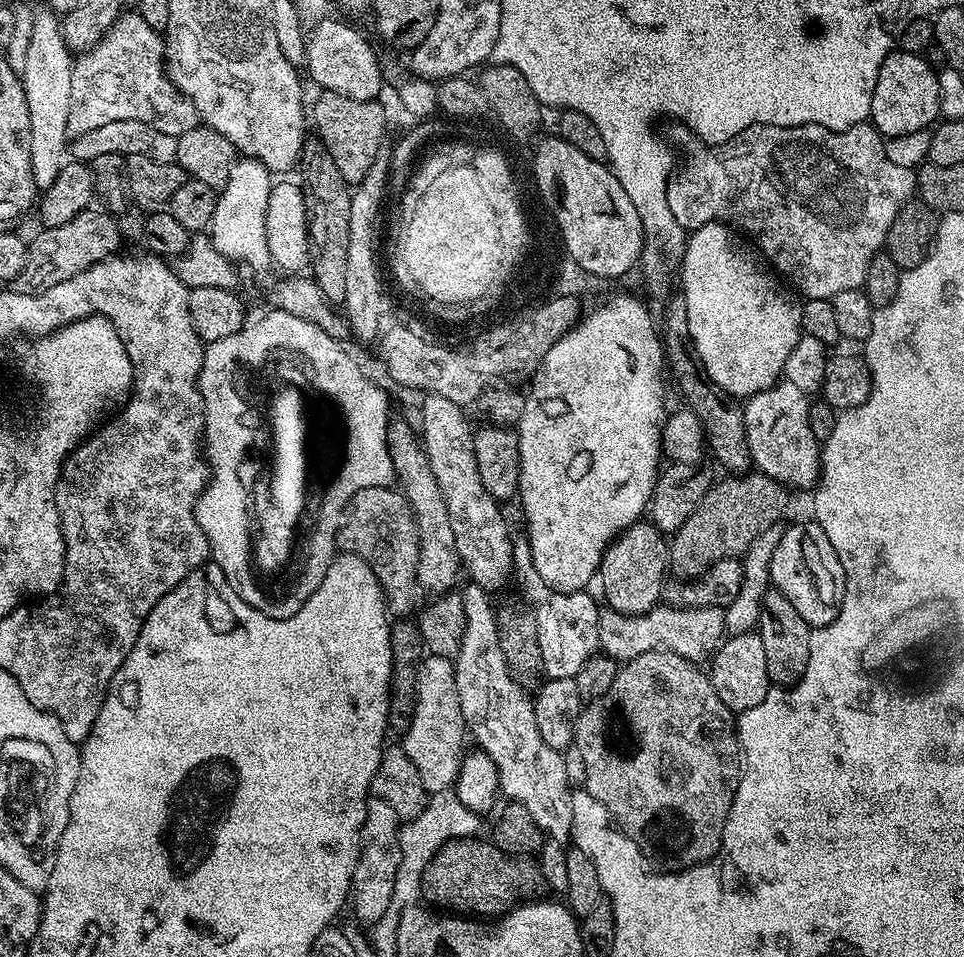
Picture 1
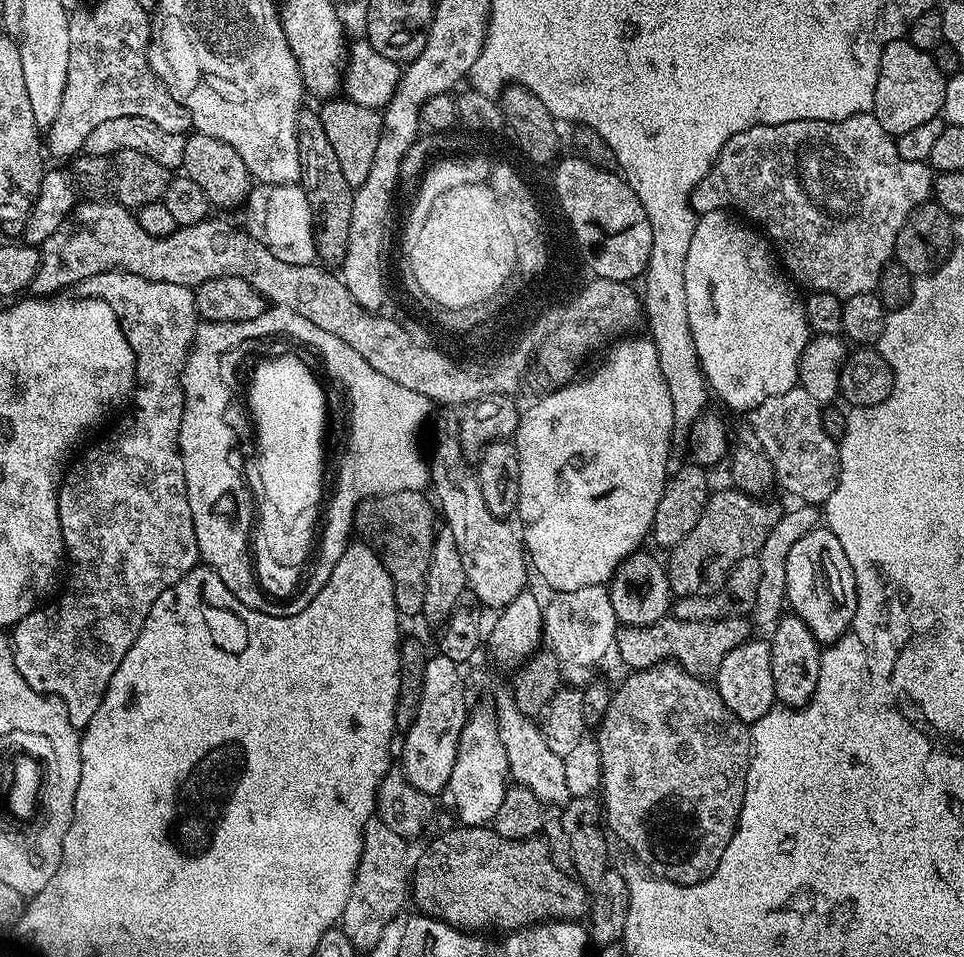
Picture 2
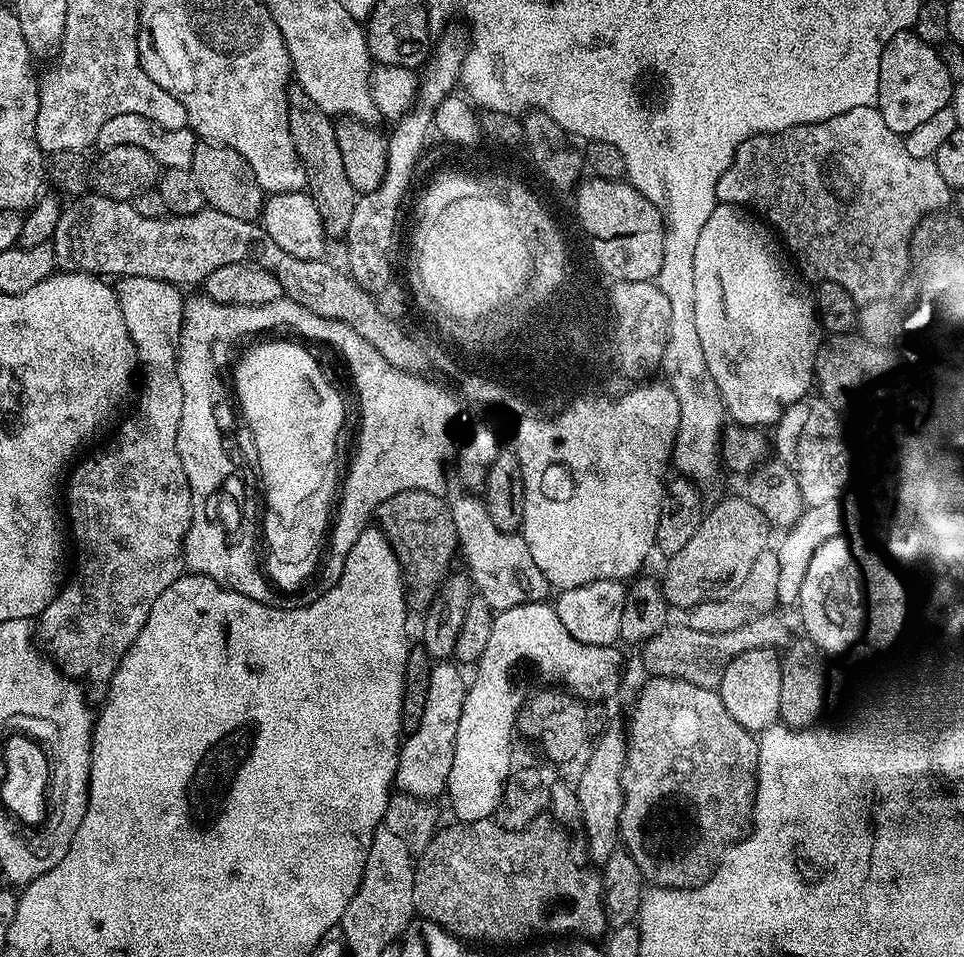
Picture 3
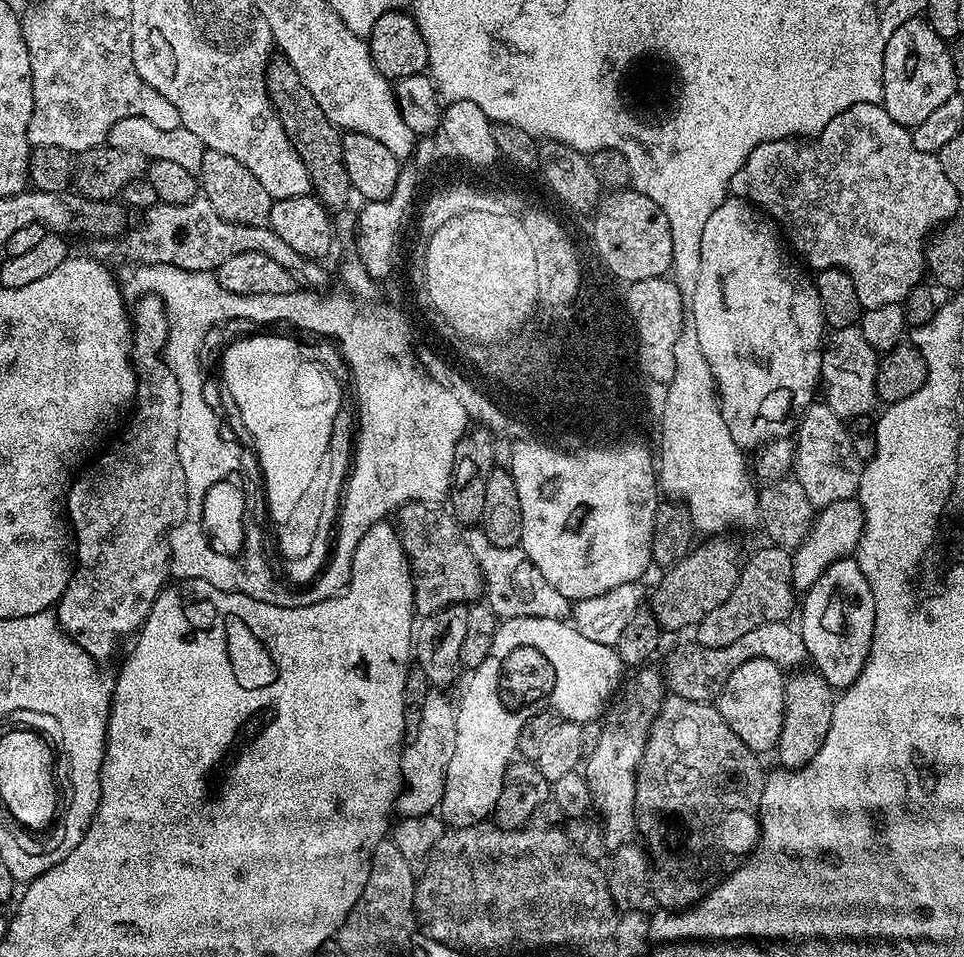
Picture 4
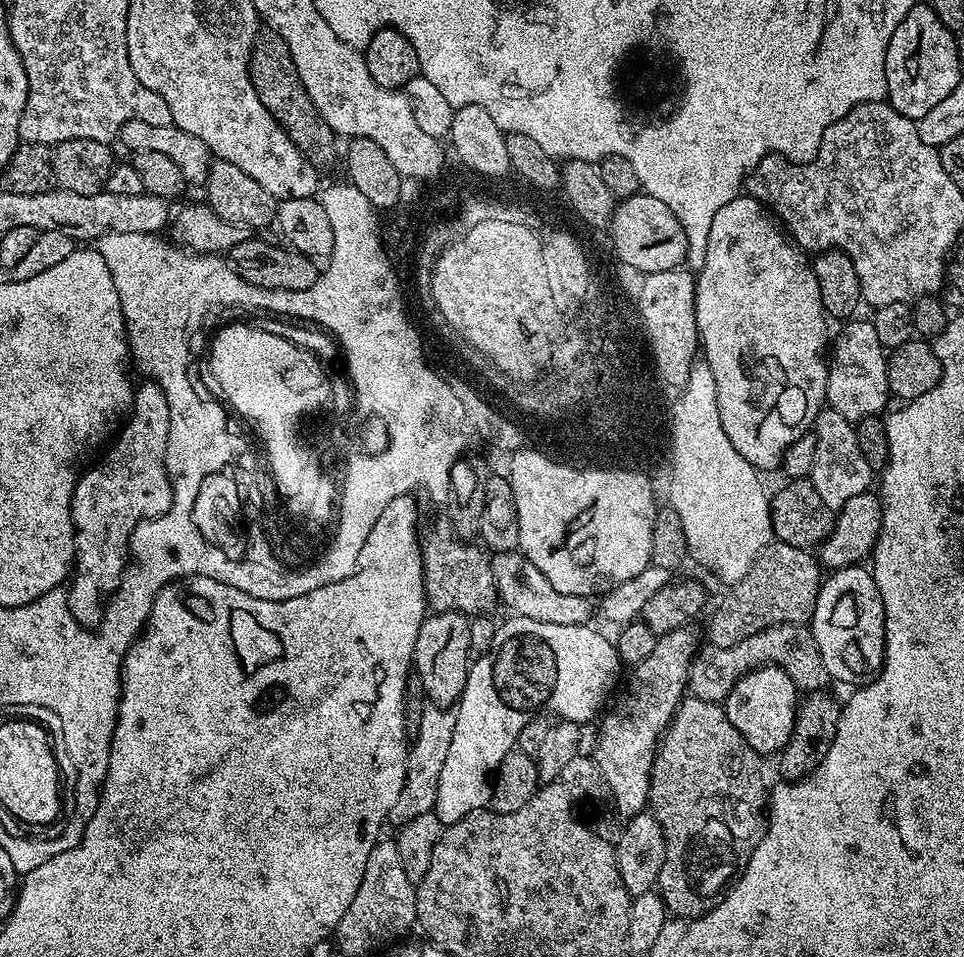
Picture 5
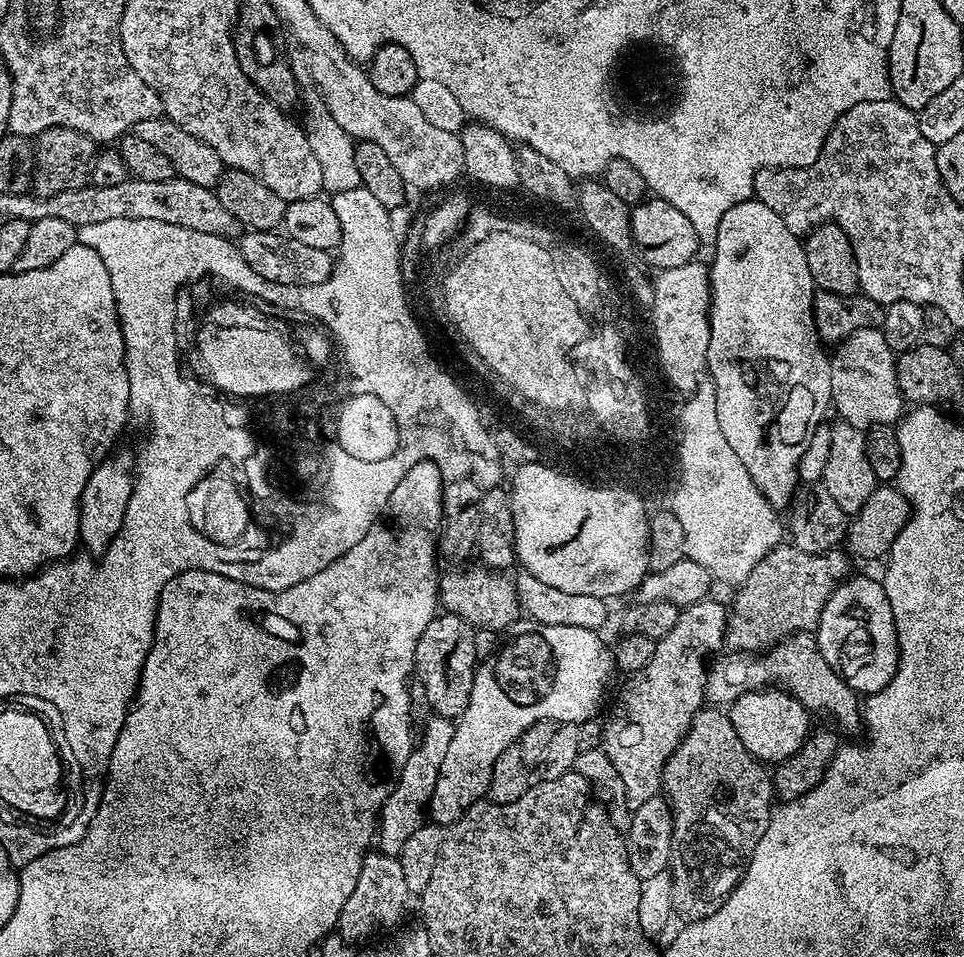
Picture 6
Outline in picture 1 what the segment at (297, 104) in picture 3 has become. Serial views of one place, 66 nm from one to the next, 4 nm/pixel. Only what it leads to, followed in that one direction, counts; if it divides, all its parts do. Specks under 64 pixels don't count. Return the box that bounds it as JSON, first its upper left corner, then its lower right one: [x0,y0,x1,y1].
[298,138,353,304]

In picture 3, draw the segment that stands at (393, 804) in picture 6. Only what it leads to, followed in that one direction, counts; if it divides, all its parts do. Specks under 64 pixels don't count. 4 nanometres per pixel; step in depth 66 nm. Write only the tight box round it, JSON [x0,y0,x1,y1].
[394,662,466,801]

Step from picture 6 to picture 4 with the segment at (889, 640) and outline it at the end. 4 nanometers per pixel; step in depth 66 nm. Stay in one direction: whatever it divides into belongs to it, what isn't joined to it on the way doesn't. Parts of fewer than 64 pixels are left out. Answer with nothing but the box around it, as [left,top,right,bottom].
[798,558,874,690]

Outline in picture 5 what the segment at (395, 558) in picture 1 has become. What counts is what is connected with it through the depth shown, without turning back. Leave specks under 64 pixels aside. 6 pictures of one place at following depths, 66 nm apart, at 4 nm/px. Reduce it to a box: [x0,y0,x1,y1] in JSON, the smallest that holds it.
[420,518,497,618]

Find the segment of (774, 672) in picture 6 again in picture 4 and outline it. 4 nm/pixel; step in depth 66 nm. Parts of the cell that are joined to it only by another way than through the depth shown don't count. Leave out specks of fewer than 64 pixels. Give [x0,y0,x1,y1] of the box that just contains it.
[662,620,809,701]

